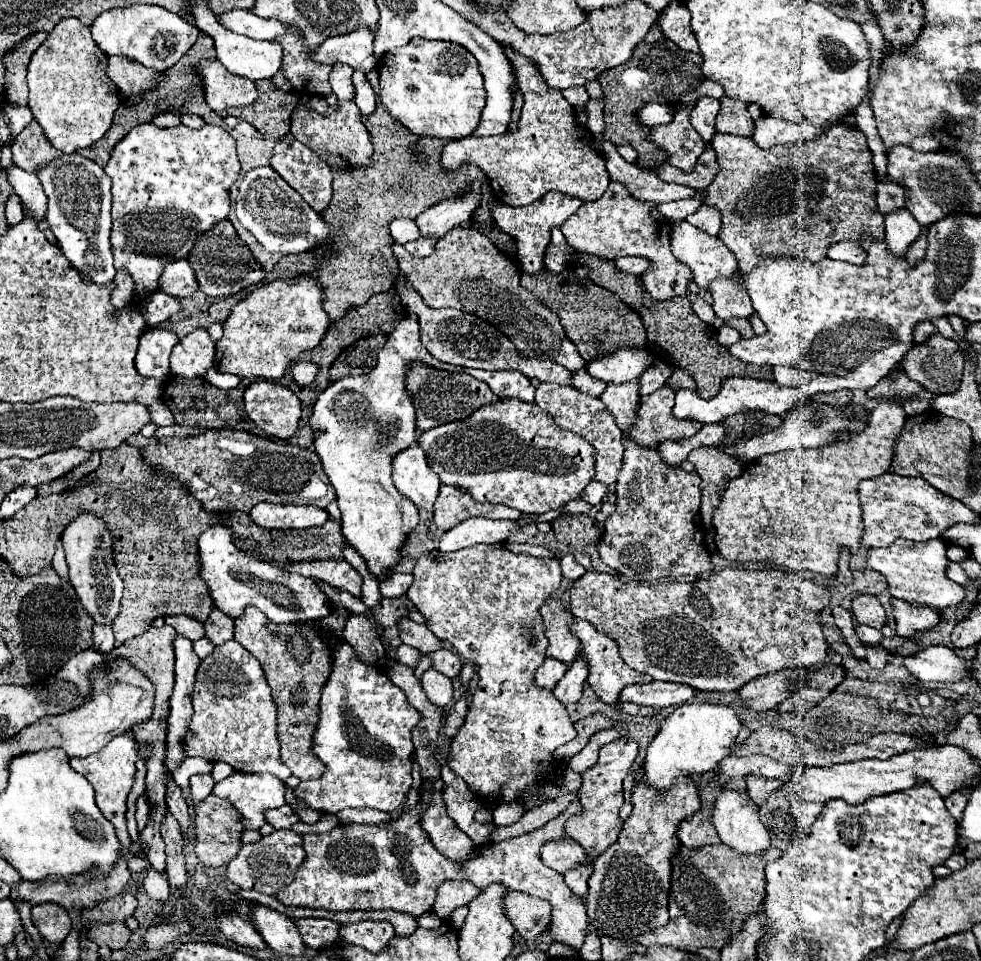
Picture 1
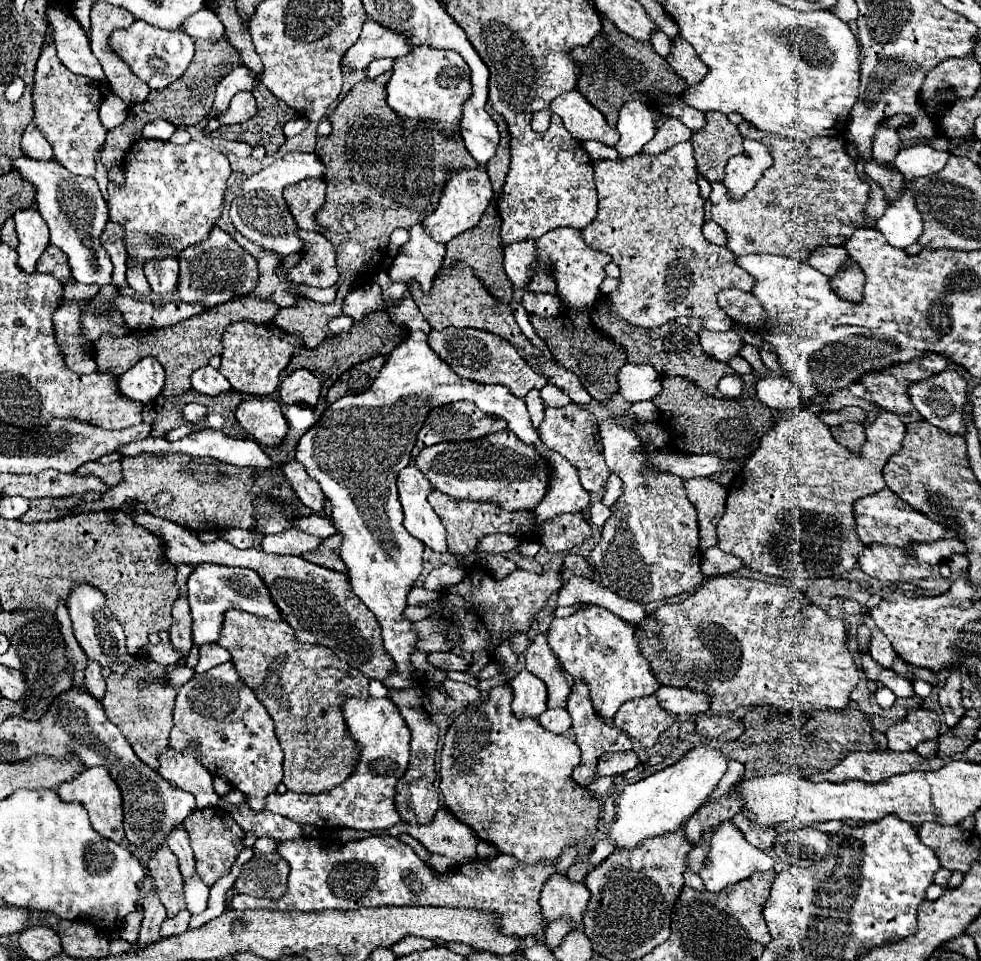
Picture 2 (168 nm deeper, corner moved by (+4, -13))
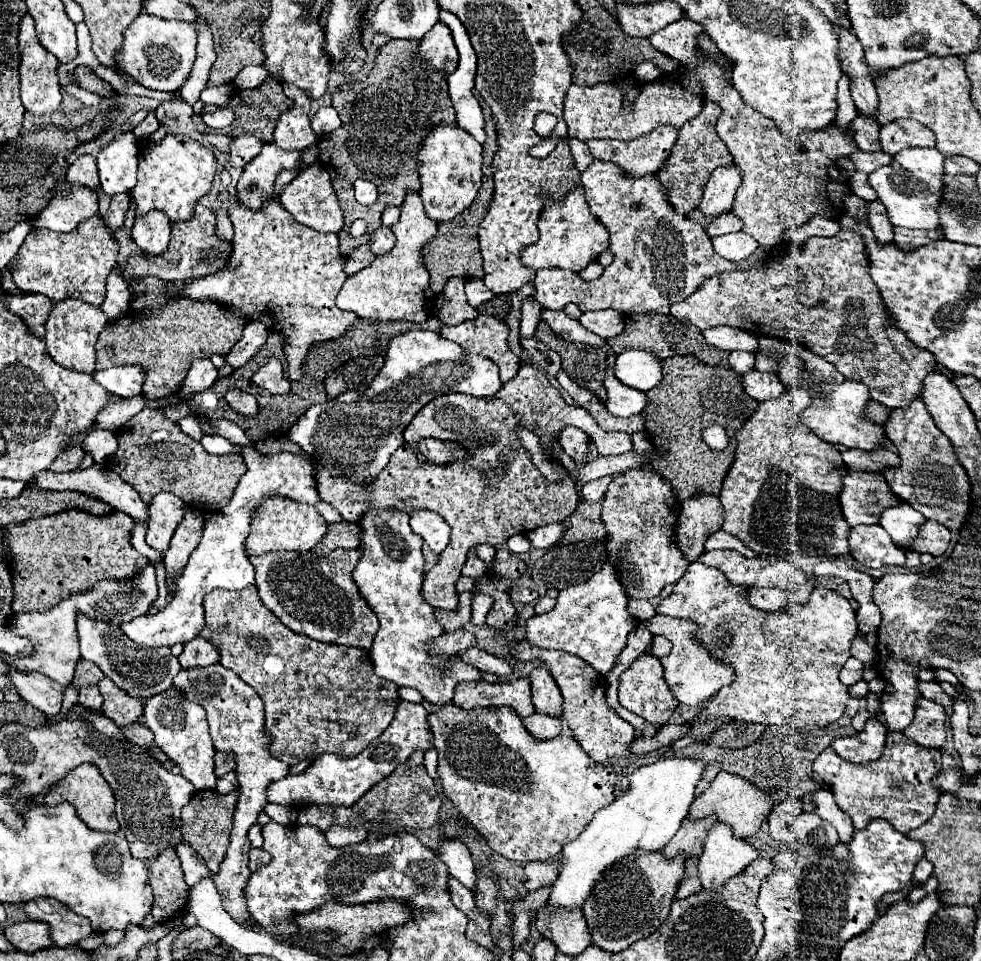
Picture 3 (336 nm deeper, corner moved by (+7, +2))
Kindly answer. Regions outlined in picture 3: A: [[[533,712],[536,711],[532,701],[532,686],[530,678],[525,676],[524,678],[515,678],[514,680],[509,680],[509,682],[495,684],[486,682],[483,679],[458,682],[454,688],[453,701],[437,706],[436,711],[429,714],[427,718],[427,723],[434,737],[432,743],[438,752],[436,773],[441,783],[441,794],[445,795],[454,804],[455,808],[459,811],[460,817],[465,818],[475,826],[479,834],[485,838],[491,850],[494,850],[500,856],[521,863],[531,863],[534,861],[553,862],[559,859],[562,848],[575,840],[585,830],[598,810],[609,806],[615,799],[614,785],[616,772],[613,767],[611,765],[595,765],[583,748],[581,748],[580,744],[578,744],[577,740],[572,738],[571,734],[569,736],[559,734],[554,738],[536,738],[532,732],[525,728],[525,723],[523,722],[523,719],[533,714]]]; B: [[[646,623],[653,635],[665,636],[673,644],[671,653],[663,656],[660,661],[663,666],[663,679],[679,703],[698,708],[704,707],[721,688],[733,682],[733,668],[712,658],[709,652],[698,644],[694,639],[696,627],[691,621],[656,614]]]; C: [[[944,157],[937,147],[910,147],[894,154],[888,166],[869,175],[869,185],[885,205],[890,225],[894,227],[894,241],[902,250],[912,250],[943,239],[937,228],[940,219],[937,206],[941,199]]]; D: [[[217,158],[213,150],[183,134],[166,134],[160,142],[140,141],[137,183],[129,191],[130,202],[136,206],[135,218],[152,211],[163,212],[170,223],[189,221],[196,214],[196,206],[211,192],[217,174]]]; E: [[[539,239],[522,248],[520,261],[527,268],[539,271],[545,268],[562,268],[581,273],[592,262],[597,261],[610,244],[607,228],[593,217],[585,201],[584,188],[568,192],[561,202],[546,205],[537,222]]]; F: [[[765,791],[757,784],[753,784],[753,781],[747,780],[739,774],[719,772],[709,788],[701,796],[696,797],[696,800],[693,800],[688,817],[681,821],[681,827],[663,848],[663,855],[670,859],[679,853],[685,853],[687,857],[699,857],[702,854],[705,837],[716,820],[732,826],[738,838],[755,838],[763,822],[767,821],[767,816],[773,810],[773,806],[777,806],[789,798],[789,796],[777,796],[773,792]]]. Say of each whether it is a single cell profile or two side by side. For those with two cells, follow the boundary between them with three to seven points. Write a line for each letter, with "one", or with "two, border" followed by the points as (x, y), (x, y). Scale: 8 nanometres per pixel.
A: two, border (451, 703), (465, 708), (489, 705), (509, 706), (522, 719)
B: one
C: two, border (894, 227), (915, 228), (935, 229)
D: one
E: one
F: two, border (687, 817), (690, 819), (714, 817), (716, 819)

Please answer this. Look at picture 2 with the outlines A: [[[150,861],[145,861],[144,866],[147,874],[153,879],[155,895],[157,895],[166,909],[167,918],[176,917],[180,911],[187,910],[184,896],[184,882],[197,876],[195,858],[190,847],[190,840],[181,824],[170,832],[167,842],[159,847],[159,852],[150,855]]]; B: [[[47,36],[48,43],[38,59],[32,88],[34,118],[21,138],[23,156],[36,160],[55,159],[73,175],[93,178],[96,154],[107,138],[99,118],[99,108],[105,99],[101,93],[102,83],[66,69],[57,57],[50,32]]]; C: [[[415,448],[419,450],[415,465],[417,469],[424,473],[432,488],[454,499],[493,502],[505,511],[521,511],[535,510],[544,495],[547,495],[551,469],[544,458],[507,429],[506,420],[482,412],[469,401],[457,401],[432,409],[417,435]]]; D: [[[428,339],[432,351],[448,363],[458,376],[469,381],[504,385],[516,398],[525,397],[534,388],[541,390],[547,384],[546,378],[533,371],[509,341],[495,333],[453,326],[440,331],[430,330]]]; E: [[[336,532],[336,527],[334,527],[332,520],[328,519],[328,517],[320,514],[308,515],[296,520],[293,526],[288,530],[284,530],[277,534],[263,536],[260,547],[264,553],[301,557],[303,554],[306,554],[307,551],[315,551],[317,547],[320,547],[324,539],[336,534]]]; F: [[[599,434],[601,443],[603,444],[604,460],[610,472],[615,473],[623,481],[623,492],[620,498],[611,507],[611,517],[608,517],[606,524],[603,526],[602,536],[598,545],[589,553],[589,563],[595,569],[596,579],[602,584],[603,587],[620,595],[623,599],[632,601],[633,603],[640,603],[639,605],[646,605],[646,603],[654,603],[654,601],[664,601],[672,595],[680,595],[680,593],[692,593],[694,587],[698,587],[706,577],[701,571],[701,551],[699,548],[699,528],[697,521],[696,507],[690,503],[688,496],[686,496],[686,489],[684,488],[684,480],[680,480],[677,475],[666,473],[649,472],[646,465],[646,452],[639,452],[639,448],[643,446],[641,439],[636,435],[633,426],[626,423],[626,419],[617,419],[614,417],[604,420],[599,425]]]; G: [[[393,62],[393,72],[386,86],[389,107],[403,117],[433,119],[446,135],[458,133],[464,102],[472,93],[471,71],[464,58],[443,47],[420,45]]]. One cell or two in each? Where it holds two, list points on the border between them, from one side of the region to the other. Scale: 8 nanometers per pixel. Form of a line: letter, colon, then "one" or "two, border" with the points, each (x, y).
A: two, border (166, 843), (177, 860), (181, 876), (185, 879)
B: two, border (33, 119), (51, 147), (53, 158)
C: two, border (506, 428), (475, 439), (439, 441), (419, 450)
D: one
E: two, border (293, 526), (308, 533), (323, 539)
F: one
G: one

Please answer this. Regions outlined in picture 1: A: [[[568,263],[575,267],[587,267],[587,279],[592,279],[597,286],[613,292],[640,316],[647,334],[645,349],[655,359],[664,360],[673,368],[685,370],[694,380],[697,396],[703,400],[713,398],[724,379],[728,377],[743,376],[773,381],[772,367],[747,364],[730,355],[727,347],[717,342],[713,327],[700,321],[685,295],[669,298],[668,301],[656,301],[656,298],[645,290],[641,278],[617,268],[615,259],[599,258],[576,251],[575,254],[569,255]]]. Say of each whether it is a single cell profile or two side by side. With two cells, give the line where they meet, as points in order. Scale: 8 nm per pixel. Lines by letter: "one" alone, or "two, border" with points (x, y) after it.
A: one

